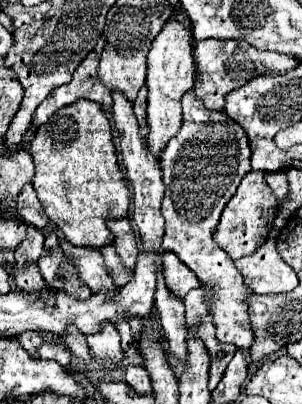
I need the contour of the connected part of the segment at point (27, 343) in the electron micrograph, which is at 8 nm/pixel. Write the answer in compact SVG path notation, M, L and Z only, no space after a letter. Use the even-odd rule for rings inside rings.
M26 331L26 333L18 335L18 341L20 341L22 347L30 353L32 359L38 359L38 355L36 355L36 347L42 345L42 337L40 337L36 331Z

